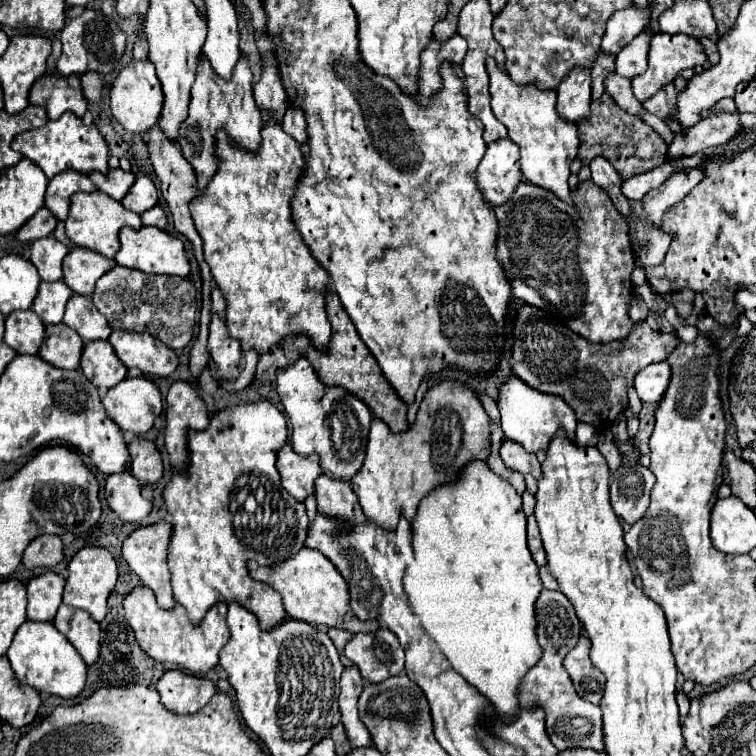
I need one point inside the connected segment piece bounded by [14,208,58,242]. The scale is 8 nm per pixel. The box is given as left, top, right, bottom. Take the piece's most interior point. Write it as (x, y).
(42, 223)

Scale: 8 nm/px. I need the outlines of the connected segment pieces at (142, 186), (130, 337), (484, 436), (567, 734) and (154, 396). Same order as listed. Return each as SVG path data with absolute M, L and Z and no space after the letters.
M144 174L136 176L136 182L128 190L128 194L124 196L122 206L136 212L136 214L142 214L142 212L154 208L156 204L158 204L158 190L152 184L152 180Z
M112 332L110 344L128 370L136 368L150 376L170 376L178 368L178 356L152 334Z
M444 378L426 392L416 422L408 430L394 434L380 418L372 416L366 458L350 484L364 514L376 524L392 530L400 514L412 522L418 502L432 488L452 482L464 464L476 458L486 460L488 442L488 414L480 398L464 382Z
M542 590L536 600L536 636L538 644L542 648L542 658L532 666L526 676L520 680L518 688L518 700L520 706L542 706L546 712L546 732L552 740L552 744L558 750L566 748L594 748L604 750L602 742L602 712L600 706L594 706L578 696L574 690L572 678L564 670L564 658L572 646L576 646L582 624L574 614L572 604L560 590Z
M124 378L110 388L102 404L124 432L146 434L162 412L162 396L150 378Z

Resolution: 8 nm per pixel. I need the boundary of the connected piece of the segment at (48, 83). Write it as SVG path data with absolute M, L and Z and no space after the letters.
M76 74L62 78L42 76L30 90L30 104L44 106L50 120L58 120L64 112L74 112L82 118L88 106Z

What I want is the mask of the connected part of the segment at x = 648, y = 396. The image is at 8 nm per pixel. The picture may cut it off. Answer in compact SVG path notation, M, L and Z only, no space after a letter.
M668 362L650 364L634 378L634 388L642 402L658 402L668 386L670 380L670 366Z

